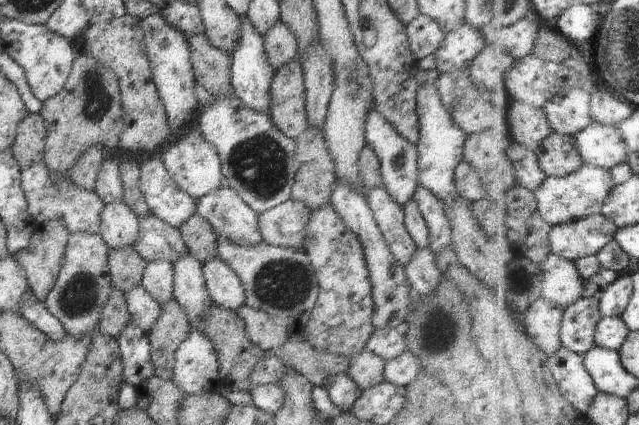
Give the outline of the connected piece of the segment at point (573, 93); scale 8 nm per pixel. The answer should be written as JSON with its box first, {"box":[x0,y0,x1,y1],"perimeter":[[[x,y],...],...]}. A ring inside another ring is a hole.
{"box":[544,89,595,136],"perimeter":[[[569,89],[558,94],[544,108],[550,117],[553,130],[568,136],[577,136],[590,126],[595,118],[592,112],[593,92]]]}

